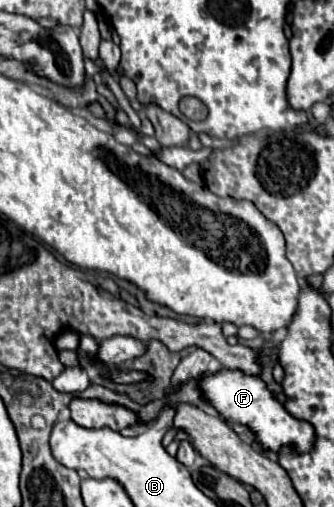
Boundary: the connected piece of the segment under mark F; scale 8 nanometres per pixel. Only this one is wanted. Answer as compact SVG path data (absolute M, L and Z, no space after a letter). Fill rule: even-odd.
M222 367L220 371L206 371L198 379L198 391L200 397L206 403L210 403L226 423L246 425L264 453L278 455L284 447L292 447L294 453L302 455L314 449L316 431L312 423L292 417L284 407L284 403L278 401L276 393L270 391L268 385L258 375L246 375L240 369L226 369L226 367Z

